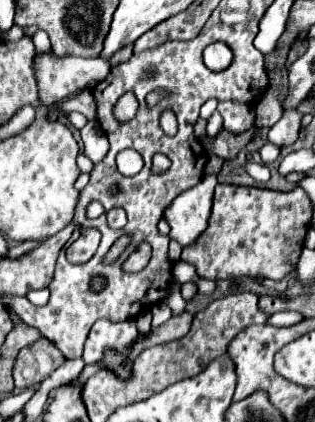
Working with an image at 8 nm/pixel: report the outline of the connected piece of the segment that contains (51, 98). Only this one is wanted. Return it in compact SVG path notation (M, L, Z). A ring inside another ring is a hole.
M52 51L48 53L38 53L34 57L34 77L38 83L38 95L42 105L50 105L50 103L58 103L64 101L68 95L76 95L82 89L88 87L90 81L102 81L102 77L106 77L106 73L110 73L110 63L96 57L96 59L84 59L84 57L58 57Z

